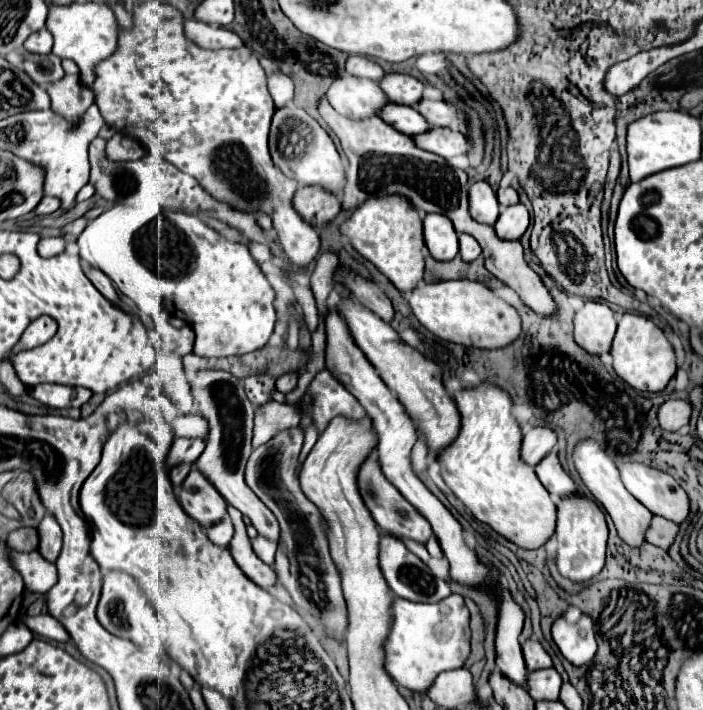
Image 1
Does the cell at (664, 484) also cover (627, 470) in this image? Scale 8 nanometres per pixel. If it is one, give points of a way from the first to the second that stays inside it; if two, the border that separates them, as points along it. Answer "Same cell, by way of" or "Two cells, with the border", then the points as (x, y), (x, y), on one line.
Same cell, by way of (646, 480)

